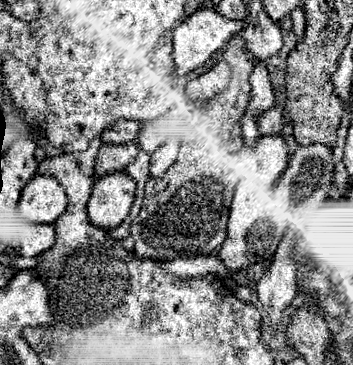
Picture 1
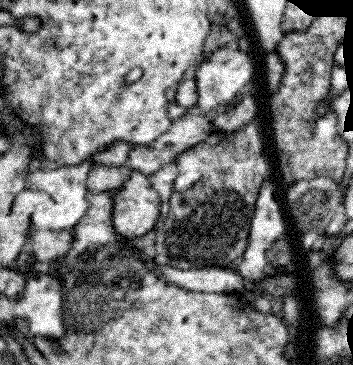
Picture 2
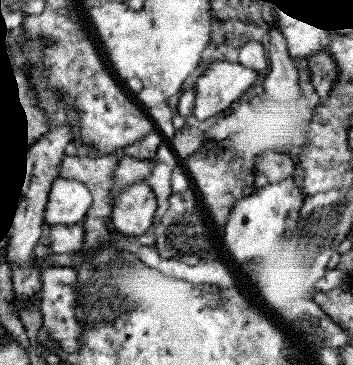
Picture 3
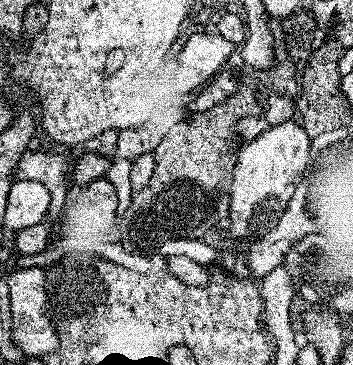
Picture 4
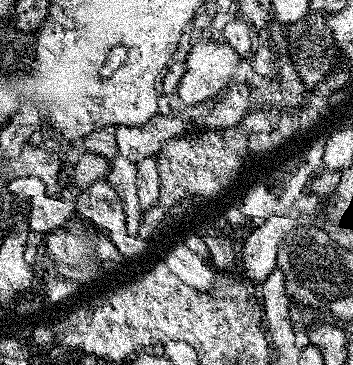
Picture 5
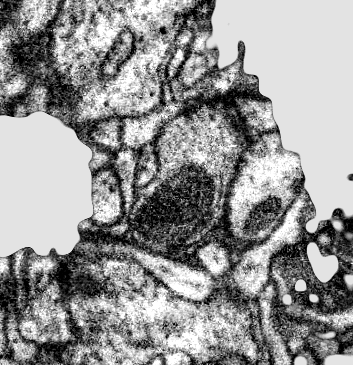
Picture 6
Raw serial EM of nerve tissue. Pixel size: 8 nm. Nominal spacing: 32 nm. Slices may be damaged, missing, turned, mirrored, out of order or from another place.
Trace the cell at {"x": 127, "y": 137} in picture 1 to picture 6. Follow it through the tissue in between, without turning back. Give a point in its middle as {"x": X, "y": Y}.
{"x": 105, "y": 134}

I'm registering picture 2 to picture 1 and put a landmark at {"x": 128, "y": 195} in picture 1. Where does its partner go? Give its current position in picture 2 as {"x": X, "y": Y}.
{"x": 154, "y": 205}

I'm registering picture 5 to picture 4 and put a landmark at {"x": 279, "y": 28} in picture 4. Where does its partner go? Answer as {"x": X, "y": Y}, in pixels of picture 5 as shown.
{"x": 287, "y": 40}

